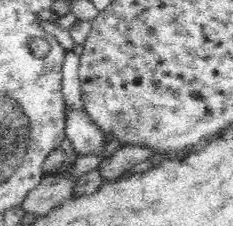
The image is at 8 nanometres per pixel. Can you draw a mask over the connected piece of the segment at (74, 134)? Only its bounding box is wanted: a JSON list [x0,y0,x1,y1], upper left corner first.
[67,108,109,159]

